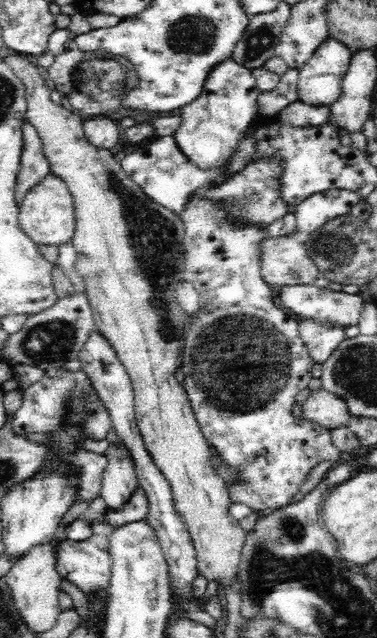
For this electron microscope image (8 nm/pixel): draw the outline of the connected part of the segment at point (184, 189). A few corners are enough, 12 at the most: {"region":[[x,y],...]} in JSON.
{"region":[[174,135],[154,137],[120,161],[154,202],[179,214],[226,164],[201,170]]}

